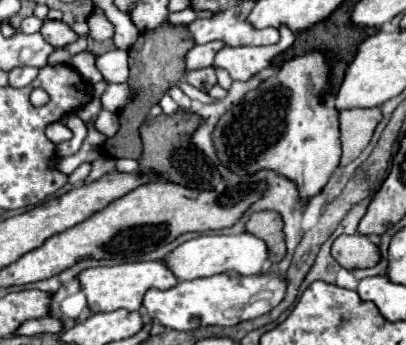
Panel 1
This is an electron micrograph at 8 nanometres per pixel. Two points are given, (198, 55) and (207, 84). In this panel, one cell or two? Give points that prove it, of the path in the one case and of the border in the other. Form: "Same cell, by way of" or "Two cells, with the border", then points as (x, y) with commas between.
Two cells, with the border (186, 71), (200, 70), (201, 68), (208, 68), (209, 66), (213, 67)

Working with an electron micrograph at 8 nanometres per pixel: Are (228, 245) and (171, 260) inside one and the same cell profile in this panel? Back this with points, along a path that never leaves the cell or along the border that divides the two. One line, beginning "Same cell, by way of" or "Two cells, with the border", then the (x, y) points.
Same cell, by way of (200, 255)

